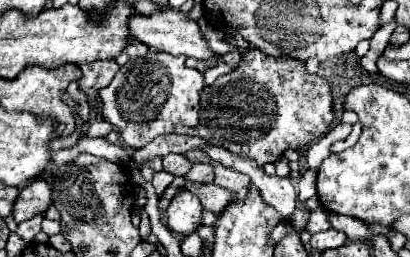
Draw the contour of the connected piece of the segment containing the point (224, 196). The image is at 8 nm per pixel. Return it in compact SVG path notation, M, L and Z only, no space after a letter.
M179 176L179 178L175 178L175 180L171 182L171 186L165 190L163 198L165 198L165 200L171 200L171 198L175 196L175 192L179 192L179 190L191 190L193 194L197 194L199 200L201 200L201 204L203 204L203 208L211 210L213 214L219 214L219 212L231 202L231 196L233 196L227 188L221 188L221 186L213 184L213 182L211 182L211 184L187 182L185 176Z

